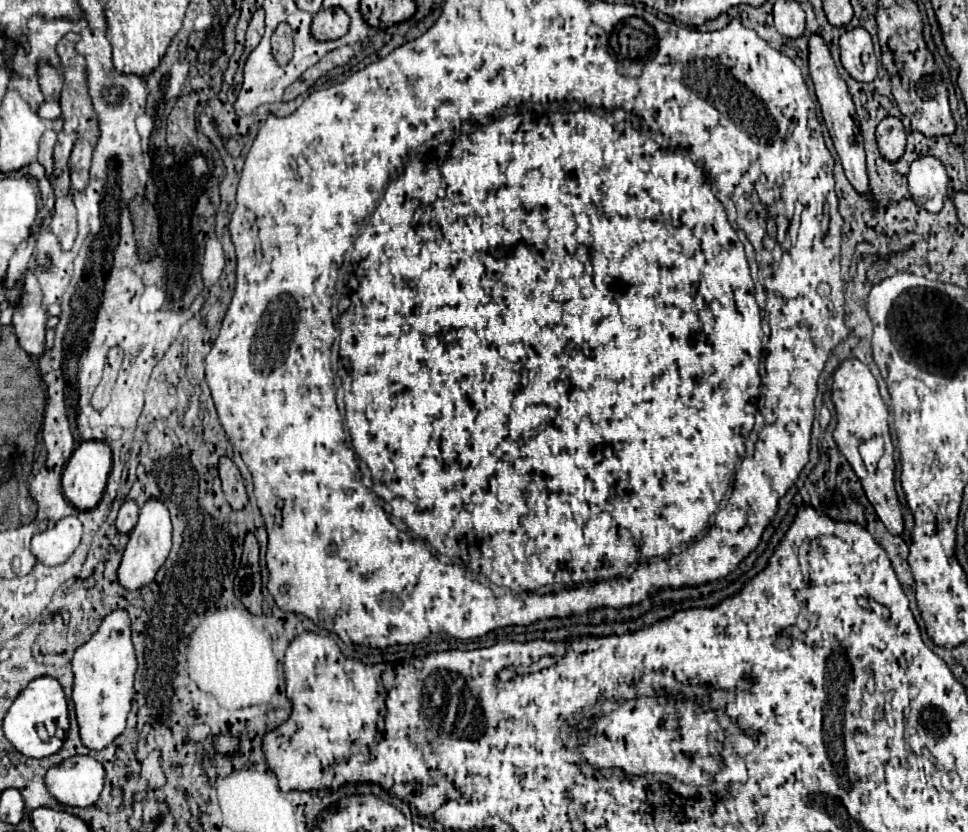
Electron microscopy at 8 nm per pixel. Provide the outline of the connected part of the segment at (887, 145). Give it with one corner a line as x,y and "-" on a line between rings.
886,116
876,128
876,140
880,154
886,160
896,162
904,154
904,146
906,146
906,128
900,122
900,118

